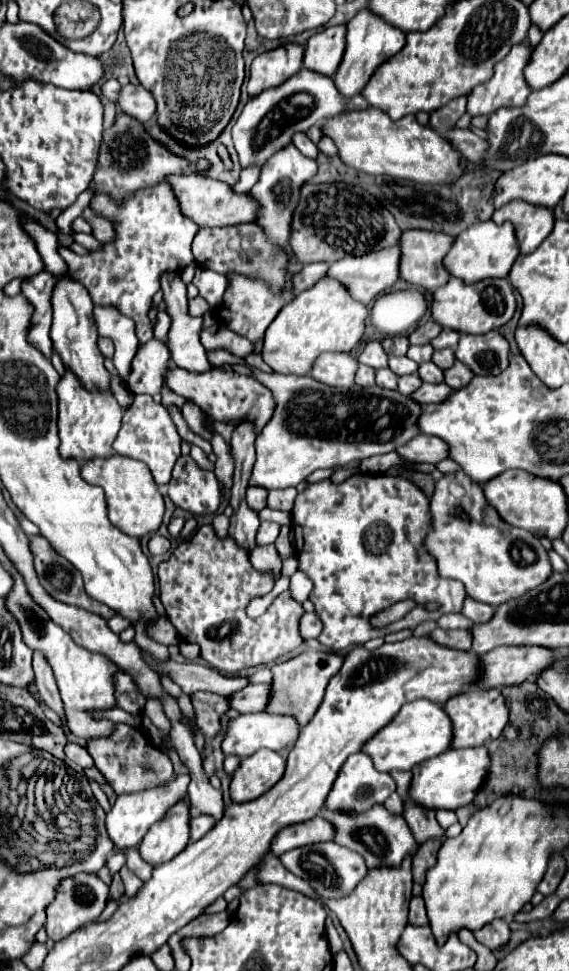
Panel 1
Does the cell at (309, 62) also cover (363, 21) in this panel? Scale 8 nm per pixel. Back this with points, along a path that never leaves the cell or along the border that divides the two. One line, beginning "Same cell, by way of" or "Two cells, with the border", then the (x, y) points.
Two cells, with the border (332, 77), (337, 72), (337, 69), (339, 68), (339, 63), (341, 62), (341, 59), (344, 55), (344, 50), (346, 47), (346, 25)

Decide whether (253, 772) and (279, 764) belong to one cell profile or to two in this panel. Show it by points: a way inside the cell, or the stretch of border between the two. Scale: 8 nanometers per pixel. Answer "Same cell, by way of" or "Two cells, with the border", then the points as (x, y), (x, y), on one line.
Same cell, by way of (266, 761)

